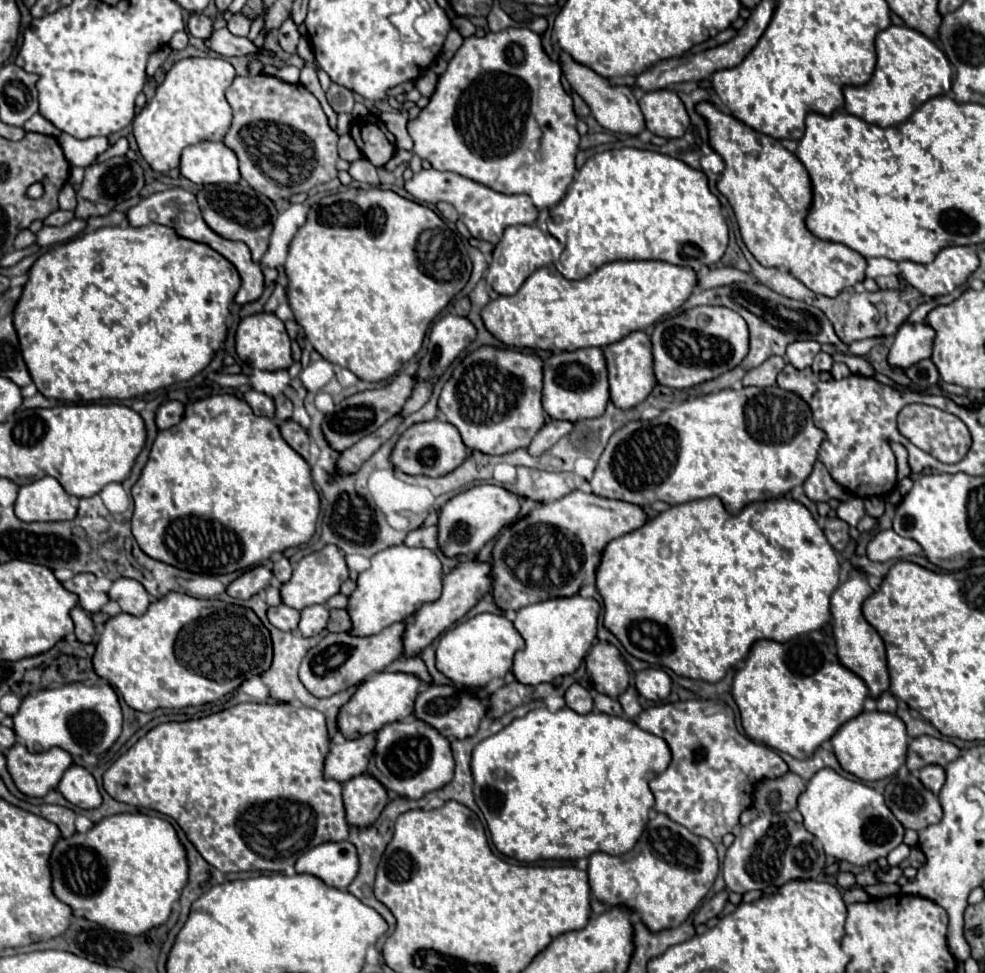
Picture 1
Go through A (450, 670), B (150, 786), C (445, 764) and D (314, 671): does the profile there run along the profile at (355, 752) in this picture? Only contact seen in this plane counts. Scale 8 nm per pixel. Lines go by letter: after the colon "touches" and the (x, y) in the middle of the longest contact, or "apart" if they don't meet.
A: apart
B: touches (323, 767)
C: touches (373, 752)
D: apart

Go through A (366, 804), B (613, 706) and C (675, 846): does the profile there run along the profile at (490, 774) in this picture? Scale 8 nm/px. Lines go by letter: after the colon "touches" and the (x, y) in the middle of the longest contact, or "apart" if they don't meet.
A: apart
B: touches (608, 713)
C: touches (629, 850)

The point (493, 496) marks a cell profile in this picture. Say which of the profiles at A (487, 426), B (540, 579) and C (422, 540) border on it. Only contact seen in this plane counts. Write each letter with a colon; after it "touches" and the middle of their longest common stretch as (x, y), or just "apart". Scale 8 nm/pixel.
A: apart
B: touches (507, 525)
C: touches (437, 535)

